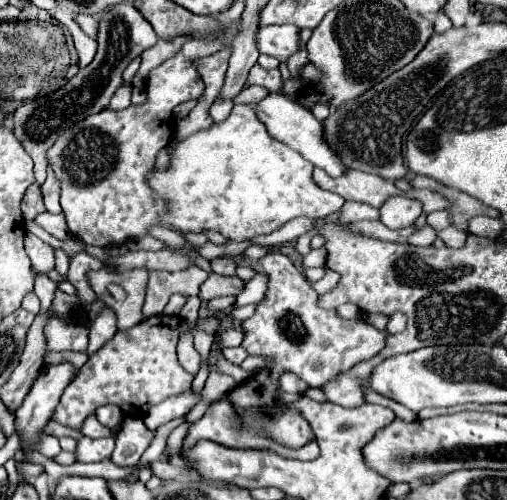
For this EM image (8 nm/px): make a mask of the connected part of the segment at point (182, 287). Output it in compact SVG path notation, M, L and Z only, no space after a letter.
M189 266L185 270L177 272L151 272L151 286L147 288L145 304L143 304L143 316L159 316L163 314L165 302L169 300L169 294L183 292L187 296L197 296L201 282L207 278L207 272L199 266Z

